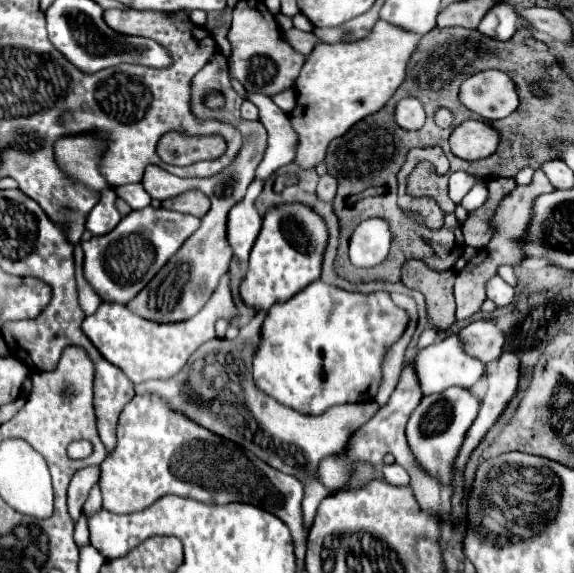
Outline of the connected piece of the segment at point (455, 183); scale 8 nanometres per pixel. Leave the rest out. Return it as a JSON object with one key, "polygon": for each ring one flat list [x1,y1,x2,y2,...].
{"polygon":[[464,171,452,173,448,183,449,197,455,204,460,203,460,199,463,199,464,195,478,183,478,179,480,179,480,177,468,175,468,173,464,173]]}

